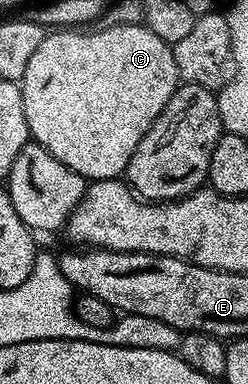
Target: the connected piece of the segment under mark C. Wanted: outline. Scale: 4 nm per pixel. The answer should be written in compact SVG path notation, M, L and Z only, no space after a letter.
M135 23L117 27L101 26L100 31L88 30L92 29L56 29L45 34L42 45L38 45L38 49L31 55L30 62L26 65L26 73L20 83L20 92L26 109L28 133L35 142L41 143L51 155L62 161L62 165L83 175L85 180L115 179L127 172L128 162L134 149L142 141L142 137L146 137L146 133L152 128L162 109L166 109L166 101L170 101L170 97L176 92L182 80L178 73L178 65L174 61L173 44L162 41L162 37L158 37L158 33L154 33L146 25Z

